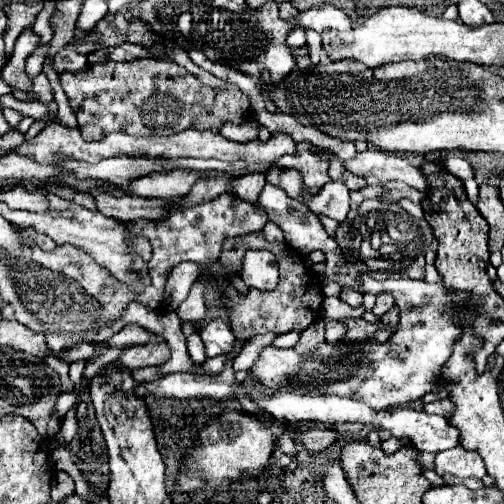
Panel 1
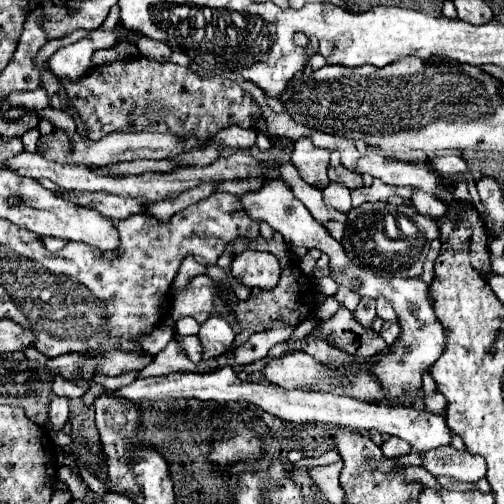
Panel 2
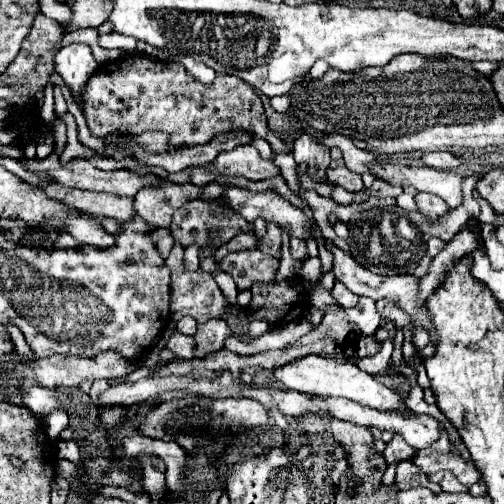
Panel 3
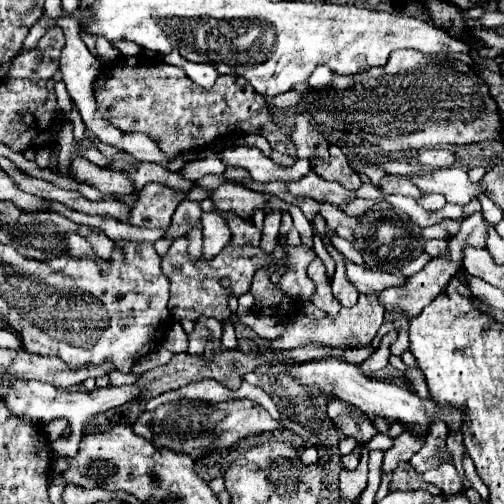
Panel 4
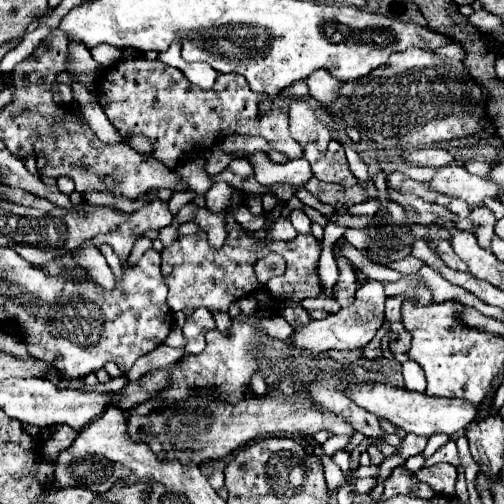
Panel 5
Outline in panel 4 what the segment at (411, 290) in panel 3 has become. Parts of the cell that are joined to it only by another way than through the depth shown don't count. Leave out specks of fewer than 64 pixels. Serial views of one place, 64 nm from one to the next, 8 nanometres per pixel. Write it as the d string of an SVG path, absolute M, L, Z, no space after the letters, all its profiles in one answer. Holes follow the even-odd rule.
M346 260L346 274L348 274L348 280L362 294L364 292L382 292L384 288L398 286L398 284L404 284L406 282L404 276L396 276L396 274L388 274L388 272L364 270L362 266L356 266L350 260Z

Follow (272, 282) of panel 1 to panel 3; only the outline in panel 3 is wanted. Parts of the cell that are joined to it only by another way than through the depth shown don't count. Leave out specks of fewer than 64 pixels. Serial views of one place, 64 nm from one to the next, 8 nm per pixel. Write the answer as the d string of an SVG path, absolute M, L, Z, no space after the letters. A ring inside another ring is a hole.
M238 250L228 252L224 260L218 262L218 268L234 278L238 290L248 290L256 282L256 278L258 280L272 278L272 274L278 268L278 258L266 256L258 250Z

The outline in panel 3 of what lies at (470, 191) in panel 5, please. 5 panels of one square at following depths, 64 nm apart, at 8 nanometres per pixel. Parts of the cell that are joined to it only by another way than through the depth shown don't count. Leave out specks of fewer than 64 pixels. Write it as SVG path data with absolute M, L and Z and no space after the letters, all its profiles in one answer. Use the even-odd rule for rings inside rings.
M388 162L374 164L372 168L376 178L392 184L410 184L420 192L438 194L450 208L458 208L462 204L464 176L456 170L436 170L426 166L402 166Z

